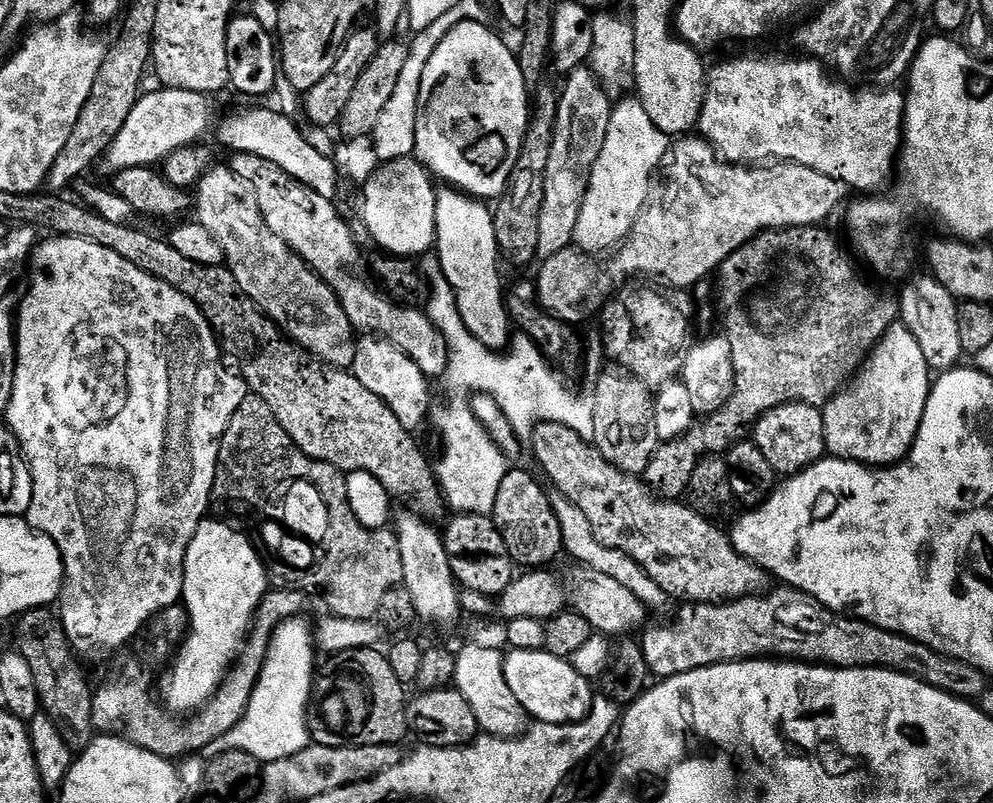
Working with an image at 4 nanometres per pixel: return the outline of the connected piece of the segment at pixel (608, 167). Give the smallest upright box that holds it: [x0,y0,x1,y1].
[574,98,670,254]

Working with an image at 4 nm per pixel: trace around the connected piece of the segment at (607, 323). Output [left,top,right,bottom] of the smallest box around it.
[598,282,694,390]

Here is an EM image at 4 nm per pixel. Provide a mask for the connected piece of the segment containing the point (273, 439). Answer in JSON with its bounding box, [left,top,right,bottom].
[215,394,307,505]

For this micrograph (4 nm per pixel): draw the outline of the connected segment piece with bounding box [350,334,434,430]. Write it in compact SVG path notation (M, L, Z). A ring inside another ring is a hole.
M375 334L365 335L356 345L356 357L350 371L362 386L366 386L366 390L387 402L394 414L398 414L398 422L402 422L402 426L417 430L426 424L434 403L434 396L428 393L429 377L398 345Z

